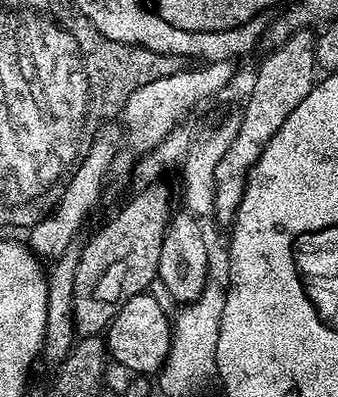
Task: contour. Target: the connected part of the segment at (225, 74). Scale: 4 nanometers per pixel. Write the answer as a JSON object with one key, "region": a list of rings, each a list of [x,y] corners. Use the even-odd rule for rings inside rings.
{"region":[[[214,59],[203,65],[193,66],[196,67],[193,71],[177,69],[172,75],[150,81],[150,85],[142,85],[142,89],[134,89],[122,112],[124,131],[132,138],[133,145],[143,153],[152,152],[175,127],[181,126],[183,119],[180,118],[191,107],[218,94],[231,81],[232,65],[227,59]]]}

